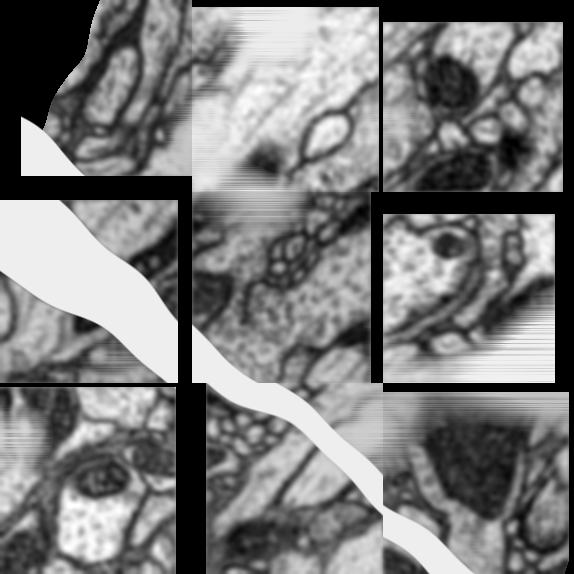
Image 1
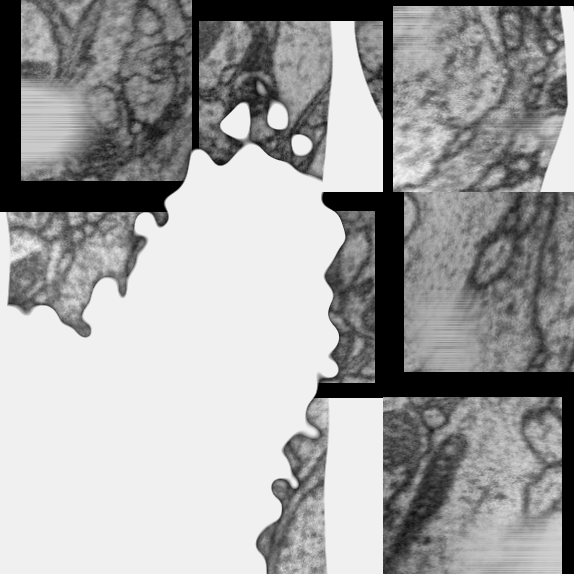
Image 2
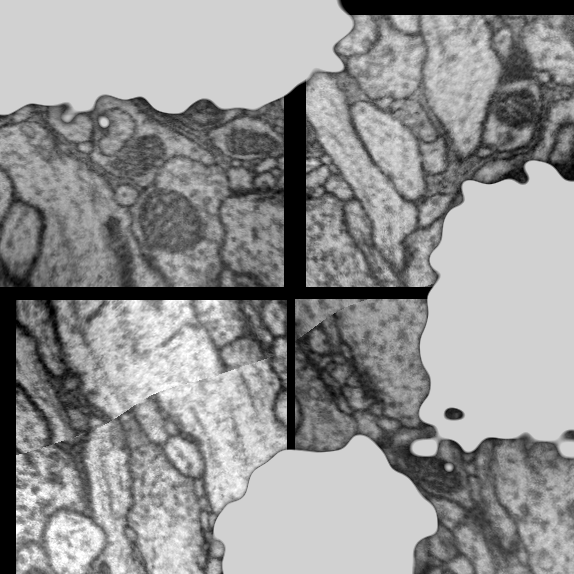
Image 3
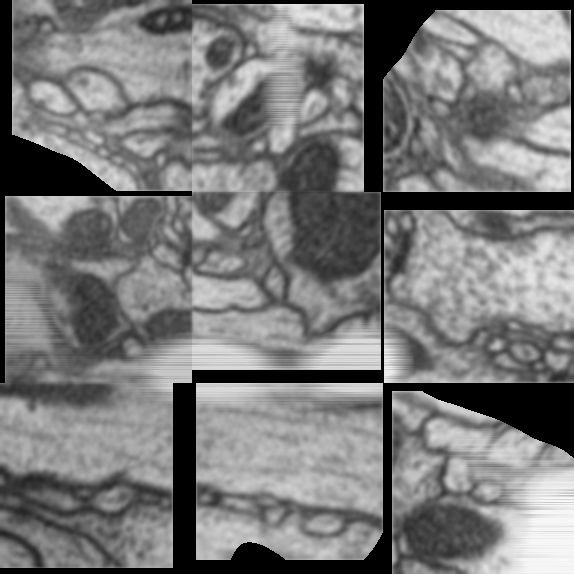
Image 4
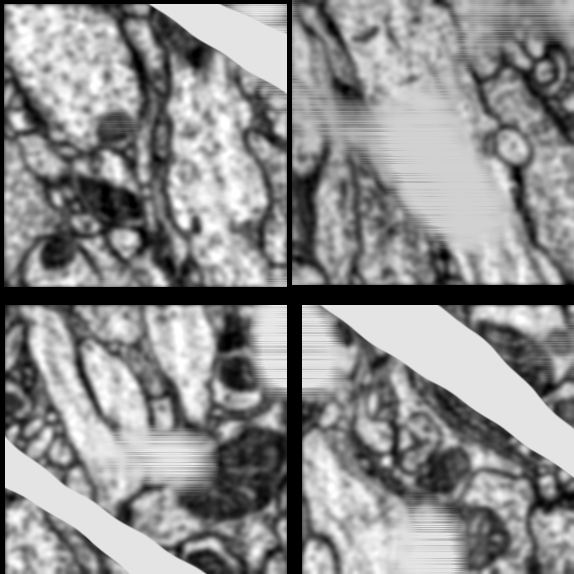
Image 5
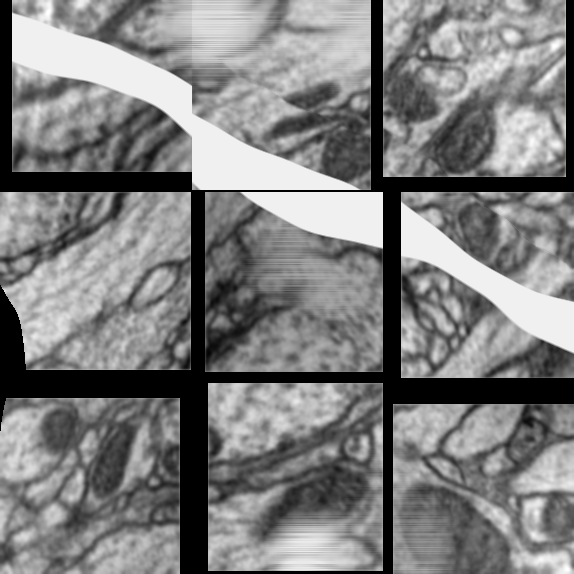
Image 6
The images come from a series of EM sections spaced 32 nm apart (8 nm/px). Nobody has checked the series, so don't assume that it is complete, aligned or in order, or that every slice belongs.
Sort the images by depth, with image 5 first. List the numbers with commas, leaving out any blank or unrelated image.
5, 3, 6, 2, 4, 1

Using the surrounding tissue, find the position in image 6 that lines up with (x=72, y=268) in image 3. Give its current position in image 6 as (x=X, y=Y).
(x=289, y=66)

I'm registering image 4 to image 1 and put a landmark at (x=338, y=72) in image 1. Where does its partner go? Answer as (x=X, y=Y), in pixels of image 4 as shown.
(x=233, y=409)

